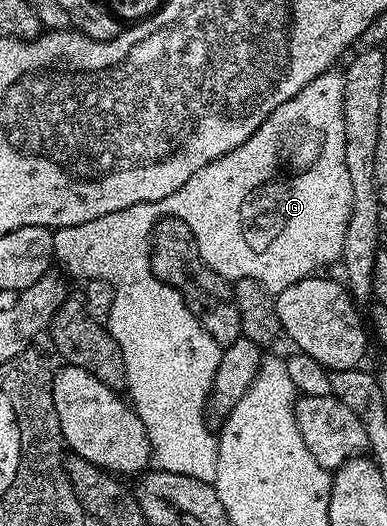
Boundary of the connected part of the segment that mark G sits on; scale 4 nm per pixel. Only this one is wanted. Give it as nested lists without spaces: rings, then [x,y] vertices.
[[[339,68],[326,70],[321,76],[317,76],[317,80],[305,84],[305,88],[301,88],[301,92],[297,92],[297,96],[293,96],[293,100],[285,100],[285,104],[281,104],[281,108],[274,110],[263,121],[261,128],[257,128],[257,132],[253,132],[253,136],[249,136],[249,140],[245,140],[245,144],[233,148],[233,152],[229,152],[225,156],[205,164],[205,168],[193,172],[193,176],[189,176],[189,180],[185,180],[185,184],[181,184],[181,188],[177,188],[177,192],[173,192],[173,196],[165,196],[156,202],[133,204],[133,208],[121,208],[121,212],[109,212],[109,216],[97,216],[97,220],[89,220],[85,224],[77,224],[76,226],[61,226],[54,231],[51,239],[53,258],[58,265],[60,262],[68,270],[68,272],[66,271],[68,275],[79,273],[80,279],[83,280],[89,278],[105,280],[113,288],[115,299],[113,300],[113,308],[105,319],[105,325],[111,331],[115,343],[121,348],[125,390],[131,393],[129,402],[135,414],[147,425],[147,435],[151,441],[151,462],[154,469],[177,472],[177,476],[193,476],[193,480],[214,483],[217,476],[217,456],[219,455],[219,439],[216,431],[214,429],[211,431],[207,427],[207,422],[209,423],[207,400],[211,396],[211,385],[215,379],[217,350],[214,345],[209,344],[207,333],[204,330],[198,328],[175,330],[175,314],[171,311],[173,291],[170,286],[166,286],[164,282],[157,280],[157,276],[151,267],[151,236],[155,232],[156,224],[163,218],[179,218],[185,224],[189,224],[189,228],[199,245],[203,262],[209,269],[228,280],[240,278],[257,280],[274,295],[281,293],[283,289],[289,288],[290,285],[297,284],[303,278],[310,278],[319,270],[317,269],[318,266],[327,266],[330,262],[338,263],[343,257],[345,228],[349,224],[349,214],[353,204],[353,188],[349,184],[349,172],[345,168],[344,96],[343,70]]]

